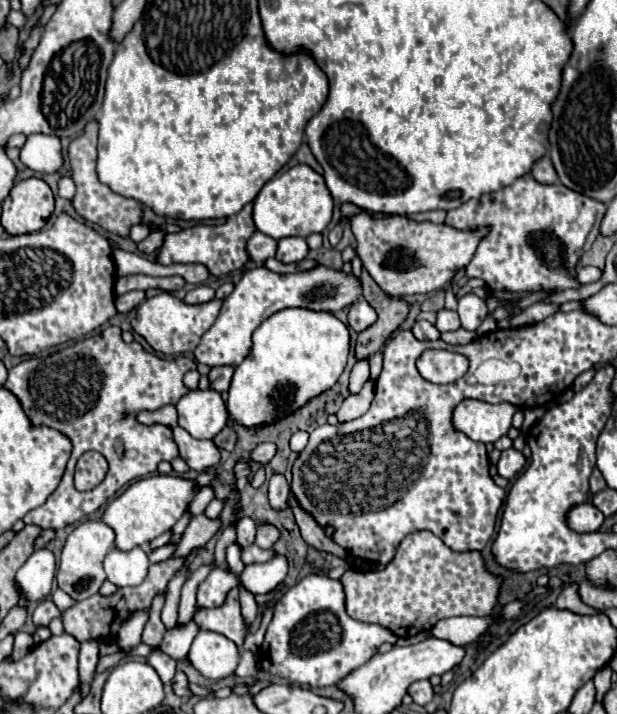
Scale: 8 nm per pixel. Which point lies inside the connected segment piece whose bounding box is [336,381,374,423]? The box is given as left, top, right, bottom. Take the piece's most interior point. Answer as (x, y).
(355, 406)

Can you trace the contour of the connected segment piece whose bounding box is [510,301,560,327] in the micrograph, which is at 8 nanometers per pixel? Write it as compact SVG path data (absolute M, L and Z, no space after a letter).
M534 303L532 307L528 307L528 309L524 309L520 315L516 315L516 317L512 317L510 319L510 325L512 327L522 327L522 325L532 325L532 323L540 323L542 319L546 319L548 315L554 315L556 311L560 309L560 305L558 303Z

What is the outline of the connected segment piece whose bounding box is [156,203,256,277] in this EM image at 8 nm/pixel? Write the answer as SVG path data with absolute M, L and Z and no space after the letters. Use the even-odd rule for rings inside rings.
M248 203L240 213L228 217L220 227L216 225L196 225L186 231L170 233L164 237L164 243L158 251L156 263L160 265L174 265L174 263L202 263L208 267L208 271L216 277L228 275L232 271L242 269L248 261L250 255L246 251L248 239L254 235L256 227L252 221L252 203Z

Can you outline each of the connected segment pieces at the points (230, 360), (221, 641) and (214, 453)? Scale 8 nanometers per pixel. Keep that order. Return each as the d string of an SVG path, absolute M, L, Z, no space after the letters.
M316 265L308 271L298 271L292 275L272 273L266 267L248 269L242 279L234 285L234 291L224 299L218 319L204 333L198 347L194 349L194 359L210 367L238 367L252 349L252 333L274 313L288 307L304 307L310 311L336 313L344 307L354 305L362 299L360 279L354 273L342 269L332 269L326 265Z
M202 629L190 647L188 659L204 677L220 681L236 671L238 647L224 635Z
M174 427L174 441L180 457L194 471L212 469L220 461L220 449L210 439L194 439L186 429Z

